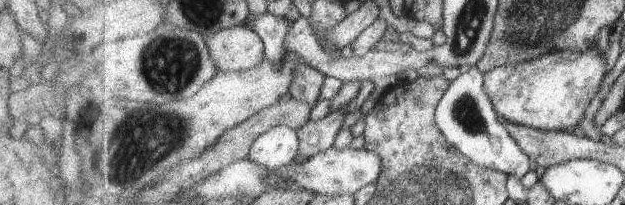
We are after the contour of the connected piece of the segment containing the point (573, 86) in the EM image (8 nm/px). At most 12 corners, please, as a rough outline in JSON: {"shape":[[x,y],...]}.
{"shape":[[597,48],[484,74],[501,118],[577,126],[606,78]]}

